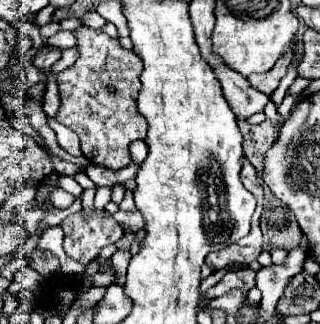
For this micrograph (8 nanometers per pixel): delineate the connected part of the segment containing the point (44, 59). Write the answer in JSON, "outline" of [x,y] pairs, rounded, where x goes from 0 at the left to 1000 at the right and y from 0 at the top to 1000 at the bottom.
{"outline":[[[169,151],[169,157],[131,157],[131,164],[119,164],[100,182],[100,194],[125,194],[125,201],[138,201],[138,219],[150,219],[181,182],[188,182],[188,151]]]}

